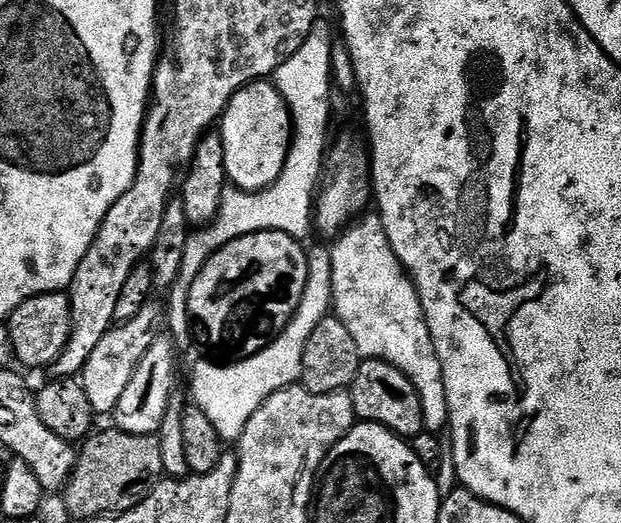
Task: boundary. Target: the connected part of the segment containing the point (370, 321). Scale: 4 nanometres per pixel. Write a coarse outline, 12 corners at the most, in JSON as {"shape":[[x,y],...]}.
{"shape":[[380,216],[332,249],[332,311],[362,358],[413,383],[425,431],[449,423],[417,288]]}

